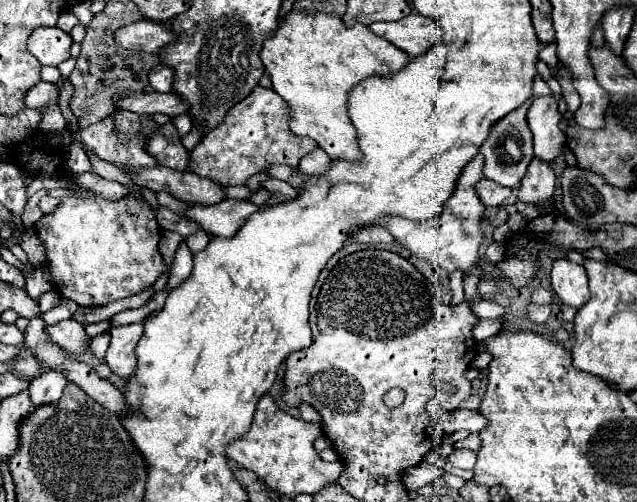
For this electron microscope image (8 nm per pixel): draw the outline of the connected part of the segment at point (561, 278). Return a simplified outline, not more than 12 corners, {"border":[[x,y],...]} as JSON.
{"border":[[555,259],[551,285],[565,305],[589,301],[583,265]]}

